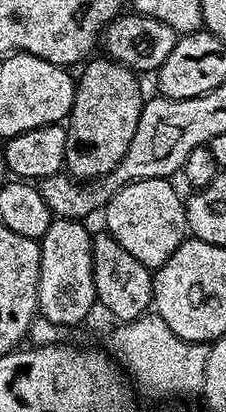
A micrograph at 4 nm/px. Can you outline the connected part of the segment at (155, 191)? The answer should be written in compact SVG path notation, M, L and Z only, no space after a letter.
M144 179L129 183L116 191L109 204L103 208L104 230L107 234L115 241L119 241L119 245L123 245L123 249L127 249L127 253L131 253L131 257L135 257L135 261L139 261L144 267L150 269L163 266L167 257L171 257L171 253L175 253L175 249L179 249L179 245L187 238L186 200L183 195L181 199L180 193L171 184L169 179Z

